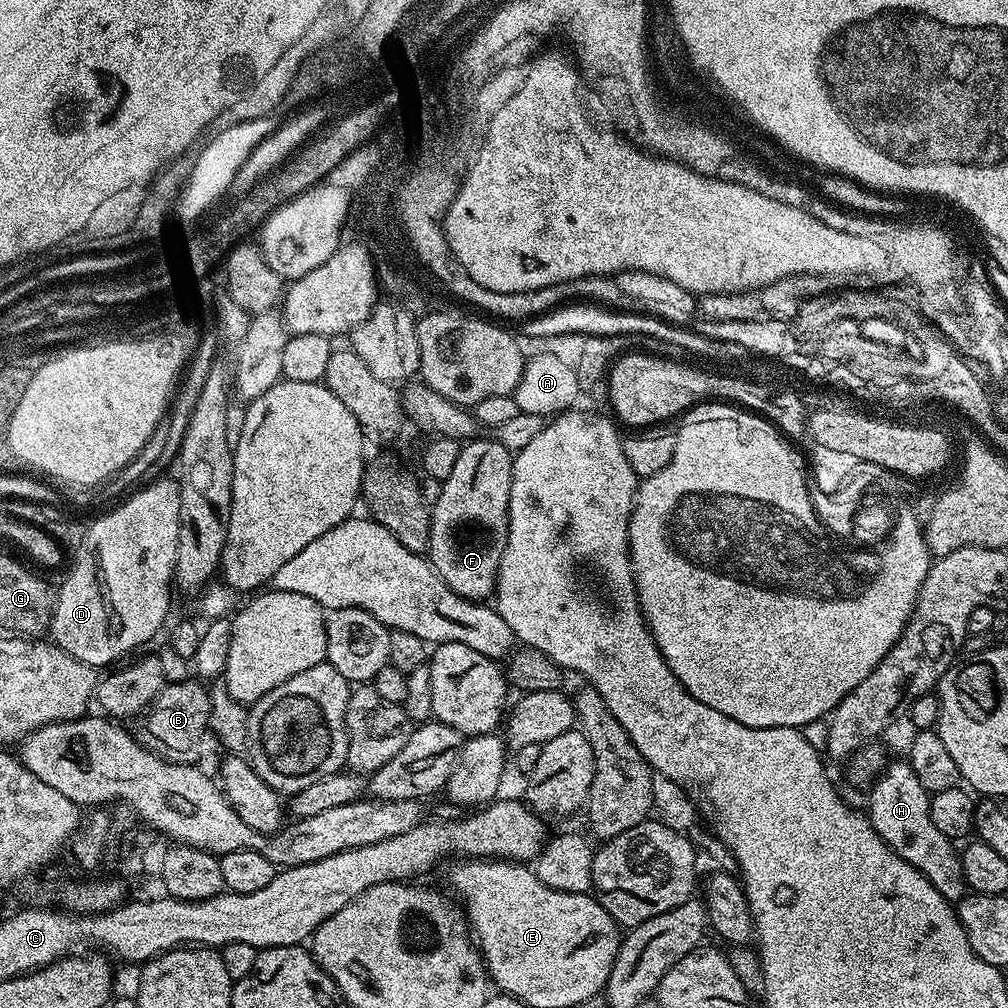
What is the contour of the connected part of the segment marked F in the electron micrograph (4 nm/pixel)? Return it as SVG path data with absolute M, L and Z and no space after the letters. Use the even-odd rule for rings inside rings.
M473 438L463 445L458 454L458 462L450 478L443 480L442 494L438 502L431 505L430 542L426 559L437 574L458 594L467 600L484 602L496 591L496 575L502 554L506 550L508 537L508 503L512 485L513 453L508 451L496 439L480 440Z

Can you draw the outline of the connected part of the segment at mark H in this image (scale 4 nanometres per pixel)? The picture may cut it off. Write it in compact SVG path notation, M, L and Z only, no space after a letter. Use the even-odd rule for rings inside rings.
M907 762L889 763L875 783L871 785L870 792L872 792L872 797L868 800L866 815L872 821L872 828L875 832L899 856L906 858L906 862L910 862L910 866L914 866L914 870L921 872L930 882L930 886L934 886L934 890L938 890L938 894L942 894L942 898L953 902L963 900L966 895L966 885L962 874L960 852L957 845L949 840L946 834L942 834L942 830L938 830L938 826L934 826L934 818L930 818L930 793L924 789L922 782L918 782L918 774L914 774L914 770Z

